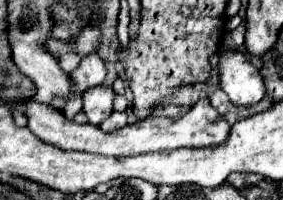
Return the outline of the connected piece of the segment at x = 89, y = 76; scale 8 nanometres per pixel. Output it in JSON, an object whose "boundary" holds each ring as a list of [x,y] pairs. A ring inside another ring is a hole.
{"boundary":[[[95,53],[93,57],[85,57],[85,61],[81,61],[81,65],[73,71],[73,77],[77,77],[77,85],[87,85],[87,87],[101,85],[107,77],[103,59]]]}

